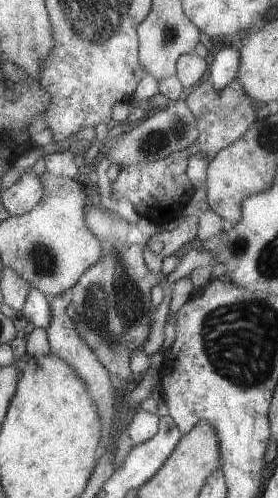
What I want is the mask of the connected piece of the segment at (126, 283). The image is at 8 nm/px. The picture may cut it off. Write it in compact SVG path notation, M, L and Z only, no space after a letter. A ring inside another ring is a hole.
M88 202L85 209L86 223L102 244L102 257L82 274L78 283L70 289L70 295L73 305L96 303L86 305L84 313L76 308L75 328L109 371L125 383L128 377L132 377L130 355L142 350L142 344L150 335L150 309L153 307L150 291L166 278L161 273L152 273L144 261L146 245L150 243L150 239L161 237L163 225L144 217L139 223L129 221L108 210L105 202L99 203L99 206ZM81 312L82 315L79 315Z

